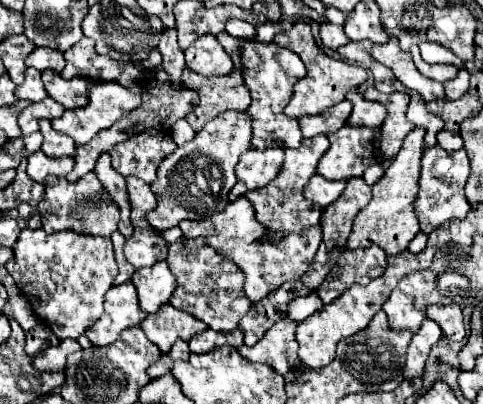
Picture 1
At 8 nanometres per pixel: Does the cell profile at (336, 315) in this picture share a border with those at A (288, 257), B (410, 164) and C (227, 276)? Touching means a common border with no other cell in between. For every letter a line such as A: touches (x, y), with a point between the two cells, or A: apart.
A: apart
B: touches (397, 253)
C: apart

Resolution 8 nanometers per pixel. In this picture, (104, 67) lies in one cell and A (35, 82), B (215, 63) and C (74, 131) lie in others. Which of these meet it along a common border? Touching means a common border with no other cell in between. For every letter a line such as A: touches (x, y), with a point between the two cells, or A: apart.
A: apart
B: apart
C: touches (101, 80)

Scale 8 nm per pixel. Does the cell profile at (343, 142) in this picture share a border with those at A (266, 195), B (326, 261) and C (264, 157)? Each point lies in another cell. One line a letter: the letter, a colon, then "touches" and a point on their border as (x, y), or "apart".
A: touches (322, 154)
B: touches (354, 178)
C: apart

